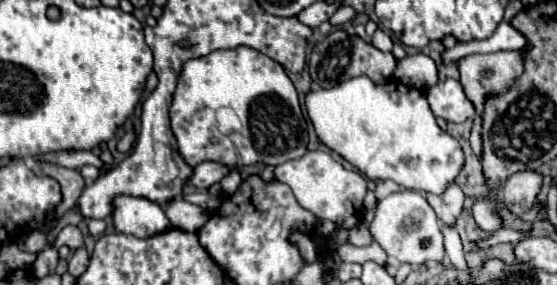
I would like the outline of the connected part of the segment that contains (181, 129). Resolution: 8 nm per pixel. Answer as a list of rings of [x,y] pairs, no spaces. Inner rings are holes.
[[[248,46],[216,50],[204,58],[186,60],[182,64],[170,104],[170,126],[178,140],[178,148],[190,166],[208,160],[230,166],[258,162],[278,166],[306,154],[308,144],[308,128],[292,80],[278,62]],[[224,106],[238,114],[242,122],[240,132],[222,134],[218,130],[216,112]]]

